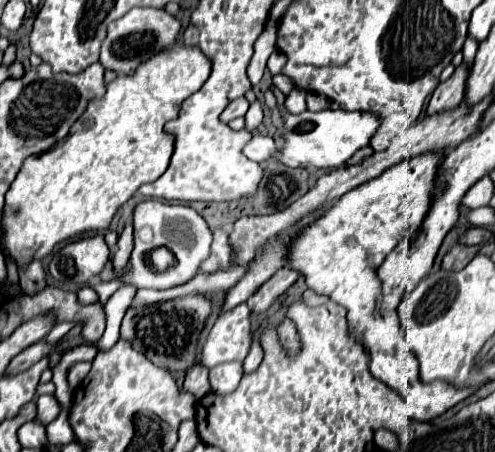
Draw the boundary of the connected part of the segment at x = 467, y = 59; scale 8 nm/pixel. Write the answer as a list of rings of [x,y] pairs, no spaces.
[[[467,38],[465,46],[463,46],[462,48],[463,64],[465,64],[465,66],[471,67],[476,52],[477,52],[477,42],[475,42],[475,40],[471,40],[471,38]]]

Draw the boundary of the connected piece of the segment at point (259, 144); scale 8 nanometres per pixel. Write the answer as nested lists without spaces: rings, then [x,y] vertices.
[[[255,134],[255,138],[251,138],[251,142],[243,148],[243,154],[255,162],[263,162],[271,158],[275,152],[277,152],[275,140],[271,136],[261,136],[261,134]]]

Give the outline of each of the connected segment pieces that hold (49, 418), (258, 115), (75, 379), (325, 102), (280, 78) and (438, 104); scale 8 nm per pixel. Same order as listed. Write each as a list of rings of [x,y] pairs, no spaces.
[[[39,396],[37,400],[37,420],[45,426],[51,424],[61,414],[61,404],[55,396]]]
[[[253,102],[245,114],[245,128],[255,132],[259,128],[259,124],[263,122],[263,110],[261,110],[261,104],[259,102]]]
[[[79,362],[79,364],[75,364],[75,366],[69,370],[67,380],[73,390],[83,382],[83,378],[87,376],[89,370],[91,370],[91,362]]]
[[[309,92],[307,94],[307,108],[309,110],[323,110],[323,108],[329,108],[331,102],[327,96],[323,94],[315,94],[315,92]]]
[[[279,73],[272,78],[273,84],[275,84],[285,96],[293,89],[294,82],[291,78]]]
[[[461,64],[459,68],[455,68],[453,76],[447,82],[441,82],[437,90],[433,92],[429,106],[427,106],[427,116],[457,108],[463,102],[465,80],[467,80],[467,68]]]

